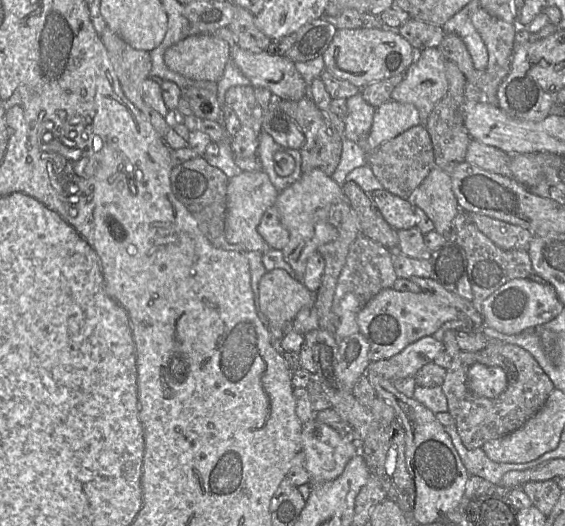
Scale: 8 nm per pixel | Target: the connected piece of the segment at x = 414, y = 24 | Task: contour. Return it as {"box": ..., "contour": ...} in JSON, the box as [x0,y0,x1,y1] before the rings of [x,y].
{"box":[397,18,445,52],"contour":[[[409,18],[398,28],[397,32],[399,32],[417,52],[427,48],[438,48],[445,36],[441,26],[429,24],[414,18]]]}

